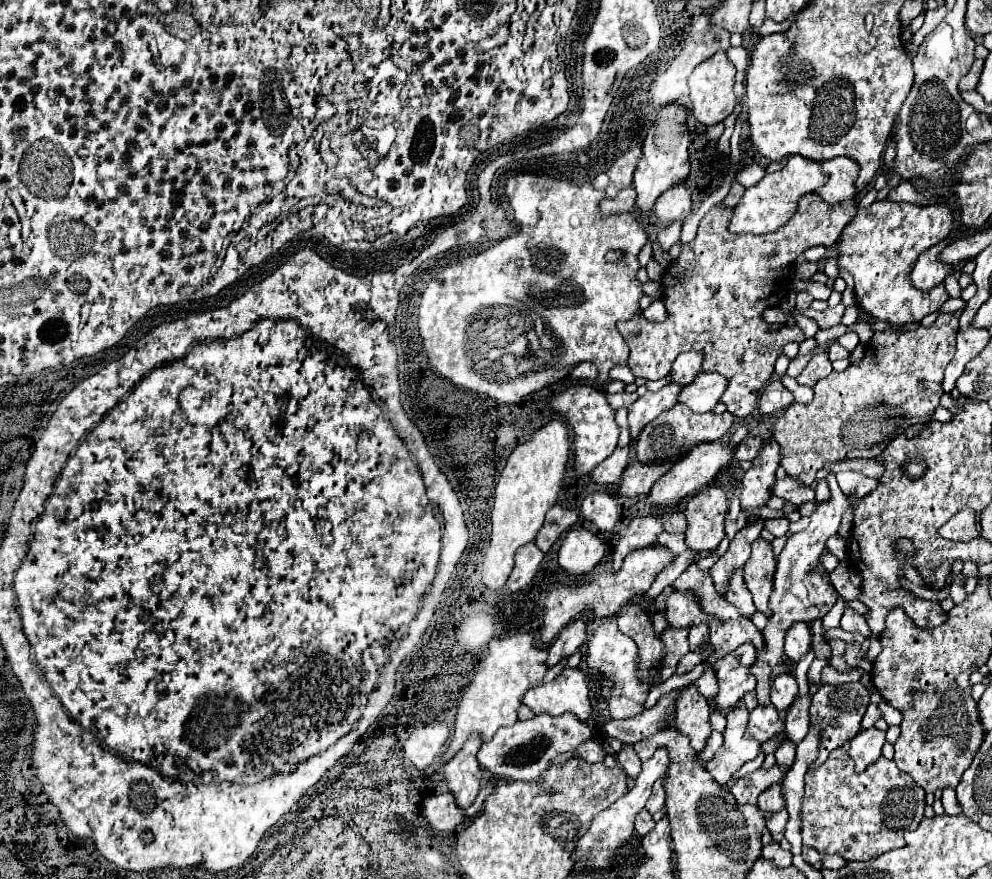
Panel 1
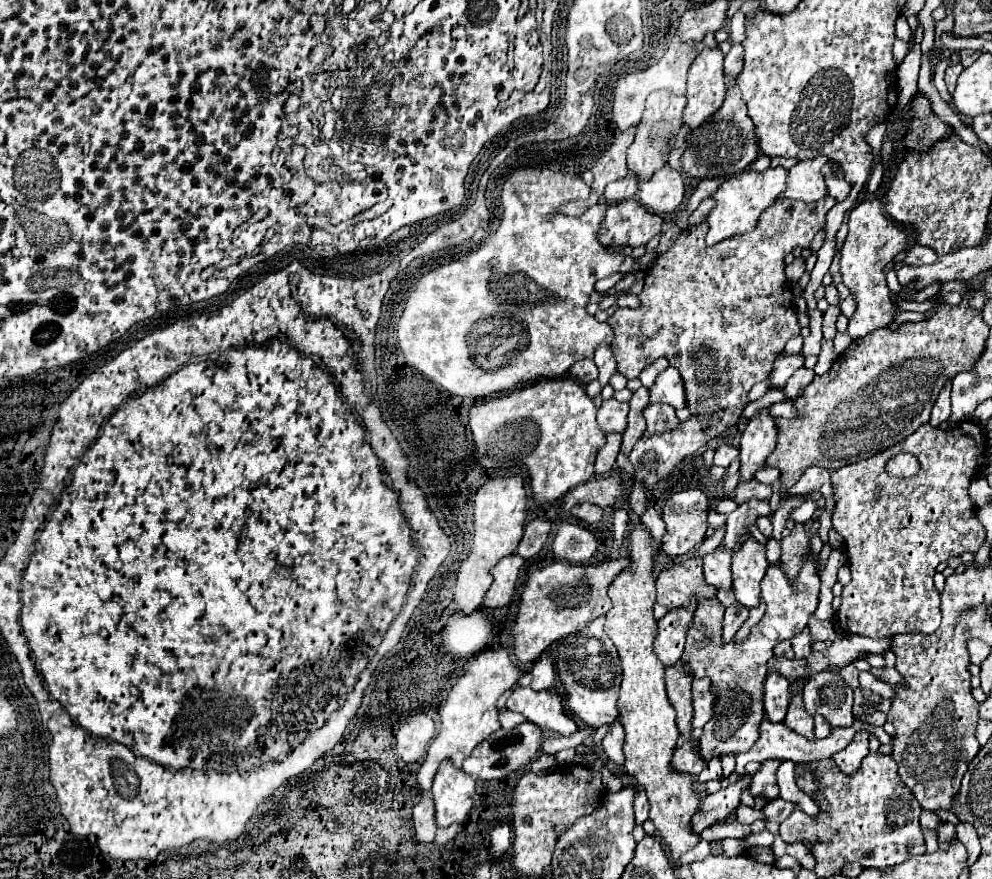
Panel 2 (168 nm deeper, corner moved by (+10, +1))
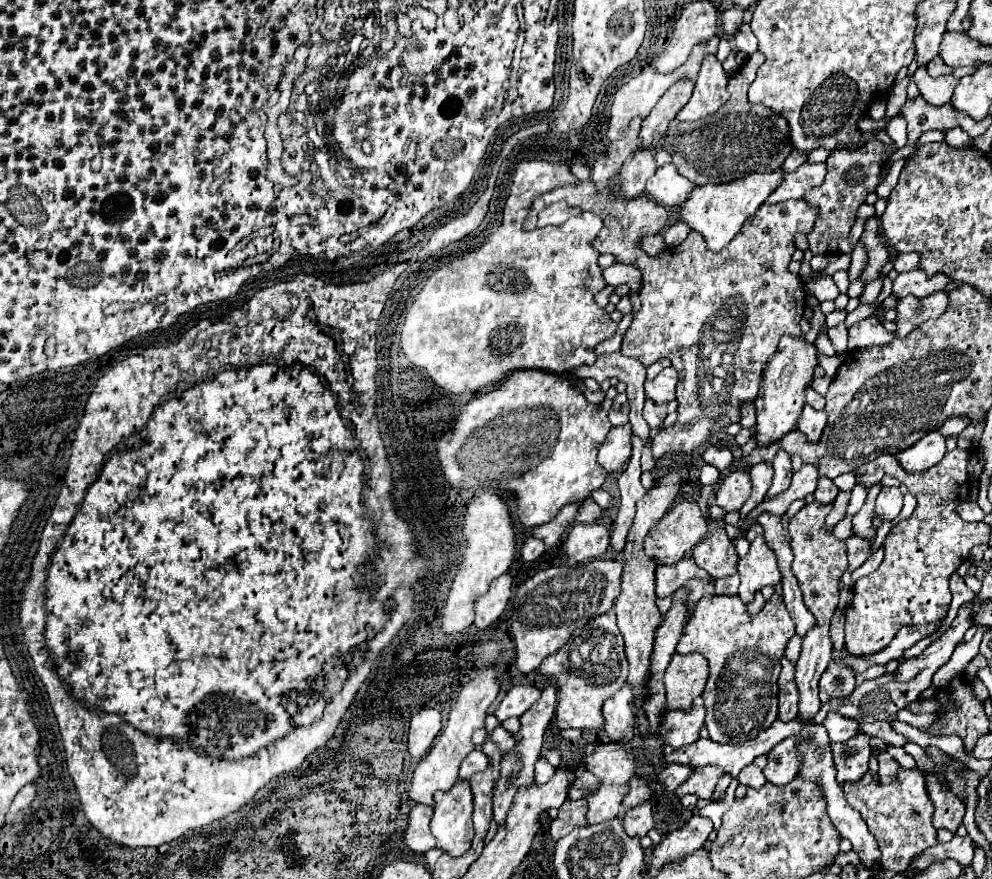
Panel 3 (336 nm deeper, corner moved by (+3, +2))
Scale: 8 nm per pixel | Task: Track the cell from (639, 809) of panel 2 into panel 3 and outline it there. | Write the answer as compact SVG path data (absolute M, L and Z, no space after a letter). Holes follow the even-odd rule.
M644 803L640 807L634 807L634 809L626 811L622 821L624 821L624 831L630 837L644 837L654 827L654 821L652 821L652 805L650 803Z

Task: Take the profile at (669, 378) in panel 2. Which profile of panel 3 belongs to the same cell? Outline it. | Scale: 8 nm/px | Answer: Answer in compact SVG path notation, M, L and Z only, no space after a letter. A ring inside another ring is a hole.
M668 367L660 371L658 377L644 381L646 397L650 397L654 403L668 403L676 399L676 383L678 383L678 373L676 369Z

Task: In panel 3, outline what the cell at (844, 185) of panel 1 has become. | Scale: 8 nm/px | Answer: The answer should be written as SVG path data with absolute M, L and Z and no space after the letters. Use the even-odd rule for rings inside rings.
M806 163L806 165L798 167L796 171L790 171L790 173L784 171L784 181L764 201L764 205L788 201L788 199L802 199L802 195L808 189L818 187L824 181L824 175L826 175L826 165L824 163Z

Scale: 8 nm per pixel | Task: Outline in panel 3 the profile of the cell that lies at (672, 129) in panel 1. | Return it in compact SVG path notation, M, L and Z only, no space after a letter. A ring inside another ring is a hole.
M684 77L660 97L660 101L652 109L652 113L642 121L642 129L640 129L642 147L652 147L652 145L662 143L658 135L668 129L668 125L676 117L676 113L688 103L692 89L694 89L694 81Z

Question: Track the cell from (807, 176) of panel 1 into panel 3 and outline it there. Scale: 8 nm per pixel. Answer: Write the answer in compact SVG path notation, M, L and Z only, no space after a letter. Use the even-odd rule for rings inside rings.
M752 173L748 177L724 183L724 185L702 185L694 187L688 195L688 201L680 207L678 219L684 221L692 231L700 233L710 251L724 249L740 231L744 221L752 219L756 209L764 203L764 199L780 185L782 173Z

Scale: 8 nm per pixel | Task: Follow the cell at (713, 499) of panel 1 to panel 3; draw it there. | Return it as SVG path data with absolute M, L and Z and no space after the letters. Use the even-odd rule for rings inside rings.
M680 501L678 505L674 505L646 535L644 539L644 553L648 555L648 559L656 561L658 565L674 565L676 561L680 561L682 557L686 557L692 547L708 533L708 523L702 517L696 501Z

